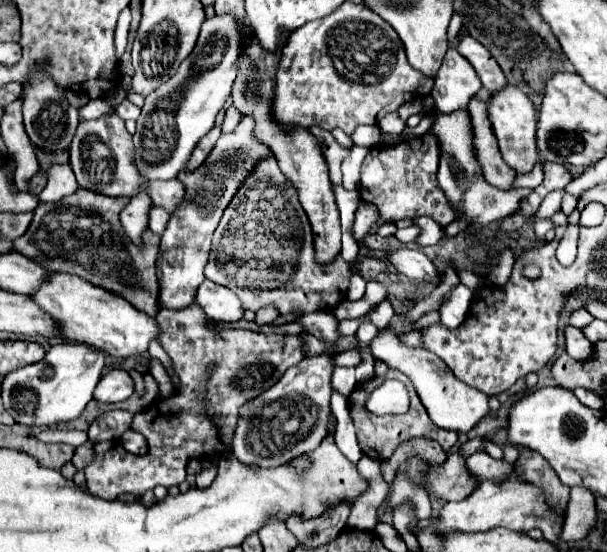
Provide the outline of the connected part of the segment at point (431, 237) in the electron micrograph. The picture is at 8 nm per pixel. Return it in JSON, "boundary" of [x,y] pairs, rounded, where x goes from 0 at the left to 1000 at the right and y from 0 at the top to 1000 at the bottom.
{"boundary":[[[690,391],[684,399],[684,406],[694,413],[694,428],[687,431],[687,442],[694,446],[710,446],[720,442],[730,428],[733,428],[733,413],[727,406],[720,406],[713,395],[707,391]]]}

